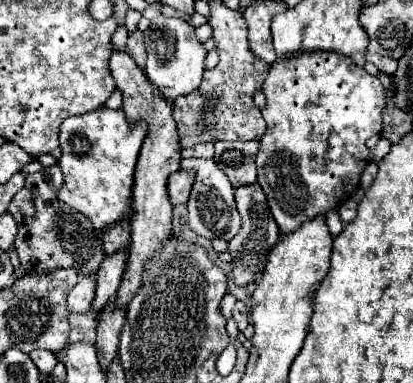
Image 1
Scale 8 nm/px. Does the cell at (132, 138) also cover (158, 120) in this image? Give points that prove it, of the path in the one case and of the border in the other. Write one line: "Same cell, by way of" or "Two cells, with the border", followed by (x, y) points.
Two cells, with the border (127, 118), (127, 121), (132, 124), (139, 121), (144, 121), (148, 124), (147, 136), (143, 141), (138, 157)

